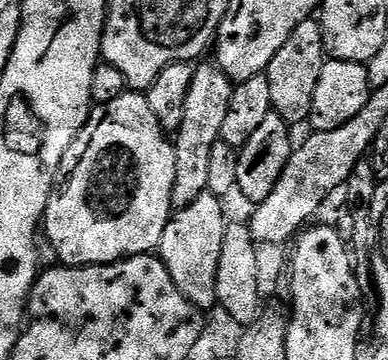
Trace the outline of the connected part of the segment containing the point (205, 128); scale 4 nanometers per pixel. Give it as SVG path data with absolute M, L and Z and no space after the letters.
M201 61L193 72L193 83L186 95L186 108L182 124L174 134L176 148L176 171L174 172L174 196L172 205L176 210L185 210L198 196L206 193L210 169L210 152L214 144L220 141L222 123L226 120L226 111L230 109L230 96L234 83L224 75L219 65L211 61Z

